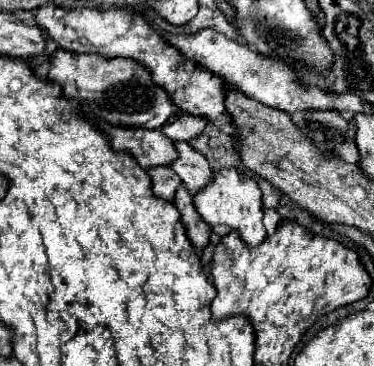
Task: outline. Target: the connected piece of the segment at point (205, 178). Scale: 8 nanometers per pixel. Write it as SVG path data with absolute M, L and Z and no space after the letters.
M176 143L176 147L178 147L178 153L182 155L182 159L178 159L178 163L174 163L172 169L180 175L188 193L196 195L206 185L210 185L214 171L212 171L210 163L206 161L206 157L198 151L192 151L192 147L188 147L188 143Z

